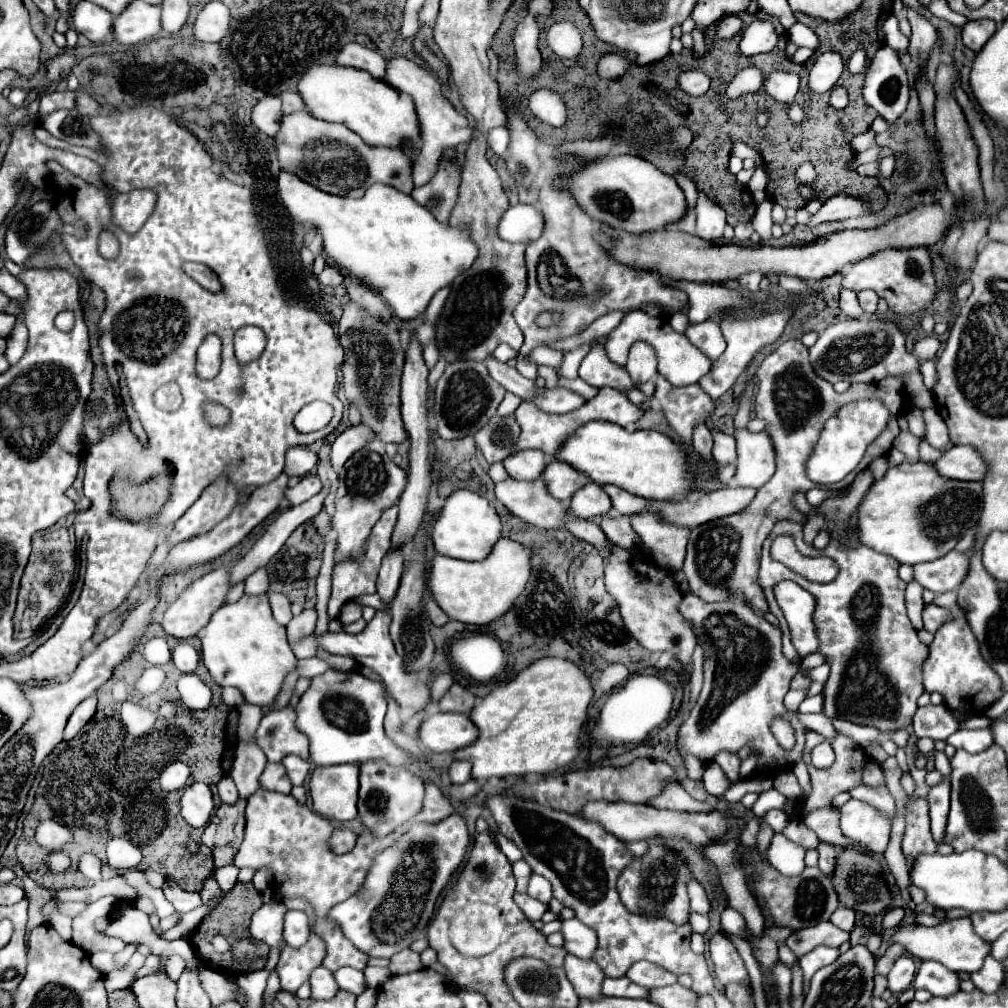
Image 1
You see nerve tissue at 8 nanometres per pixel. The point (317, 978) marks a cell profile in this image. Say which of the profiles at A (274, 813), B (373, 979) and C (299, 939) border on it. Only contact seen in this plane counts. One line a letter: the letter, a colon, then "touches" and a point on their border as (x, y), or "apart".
A: touches (327, 968)
B: apart
C: apart

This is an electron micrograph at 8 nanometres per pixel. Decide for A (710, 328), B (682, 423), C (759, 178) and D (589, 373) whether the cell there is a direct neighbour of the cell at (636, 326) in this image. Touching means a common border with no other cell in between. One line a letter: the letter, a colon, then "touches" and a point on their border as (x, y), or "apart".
A: touches (697, 347)
B: touches (671, 383)
C: apart
D: touches (611, 360)

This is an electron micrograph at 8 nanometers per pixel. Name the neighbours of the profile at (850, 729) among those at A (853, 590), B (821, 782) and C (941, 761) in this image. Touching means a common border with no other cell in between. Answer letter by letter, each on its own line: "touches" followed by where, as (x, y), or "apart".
A: touches (859, 724)
B: touches (851, 739)
C: apart

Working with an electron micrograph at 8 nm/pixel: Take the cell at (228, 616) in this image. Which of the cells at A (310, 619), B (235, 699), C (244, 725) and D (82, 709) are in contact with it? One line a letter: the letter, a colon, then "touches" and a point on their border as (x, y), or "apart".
A: touches (287, 636)
B: touches (237, 689)
C: touches (255, 705)
D: apart

